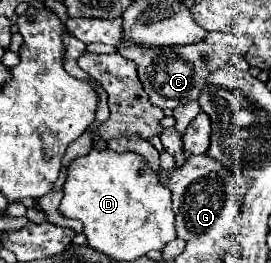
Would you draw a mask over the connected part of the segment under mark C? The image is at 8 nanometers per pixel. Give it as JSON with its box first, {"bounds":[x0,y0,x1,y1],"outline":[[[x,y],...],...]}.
{"bounds":[118,31,252,109],"outline":[[[208,31],[200,43],[192,43],[192,45],[150,49],[150,47],[140,47],[134,43],[124,43],[122,47],[118,47],[120,49],[118,53],[136,63],[138,77],[152,105],[160,109],[176,109],[178,105],[196,101],[200,95],[200,89],[204,87],[208,73],[226,65],[234,53],[246,53],[250,43],[252,43],[250,37],[246,37],[244,41],[242,37],[236,37],[232,33]]]}

